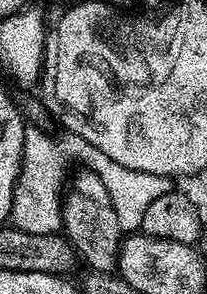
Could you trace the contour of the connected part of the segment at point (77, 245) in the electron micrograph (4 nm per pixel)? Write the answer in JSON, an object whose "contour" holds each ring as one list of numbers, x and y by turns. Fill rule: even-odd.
{"contour":[[86,168,75,179,71,179,72,192,67,191,63,197,62,223,63,231,79,257,91,271,114,272,118,266,120,247,124,239,124,231,120,220,121,213,115,210,114,197,107,189,106,183]]}

